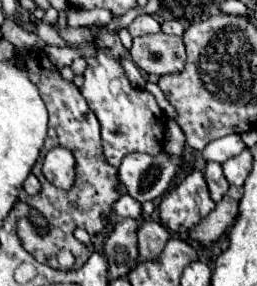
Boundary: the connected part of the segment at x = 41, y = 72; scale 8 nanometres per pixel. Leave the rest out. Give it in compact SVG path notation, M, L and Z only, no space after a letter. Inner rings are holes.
M41 50L29 52L25 62L27 62L27 68L31 72L31 80L35 80L39 94L41 94L47 110L49 110L49 136L47 136L47 142L40 151L37 164L33 168L33 174L41 182L41 192L33 194L33 196L25 196L23 200L27 204L31 204L31 208L35 208L47 220L47 234L39 234L37 226L31 222L29 216L19 220L17 232L19 232L19 238L23 242L23 248L37 262L47 264L51 268L61 268L59 262L57 262L57 252L61 248L67 248L75 256L73 268L81 268L88 260L91 252L89 252L87 246L73 236L73 230L79 226L79 228L85 228L89 234L101 232L105 228L105 222L107 222L107 216L111 212L111 204L115 202L115 196L121 196L125 192L125 188L123 188L123 184L119 184L117 168L107 164L107 160L103 156L99 122L97 122L95 114L87 108L87 102L83 100L81 92L75 88L75 84L65 82L59 76L59 70L49 62L45 52L41 52ZM57 144L69 148L77 158L77 178L75 178L75 184L73 184L71 190L55 188L43 178L42 164L45 155L49 148L53 148Z

